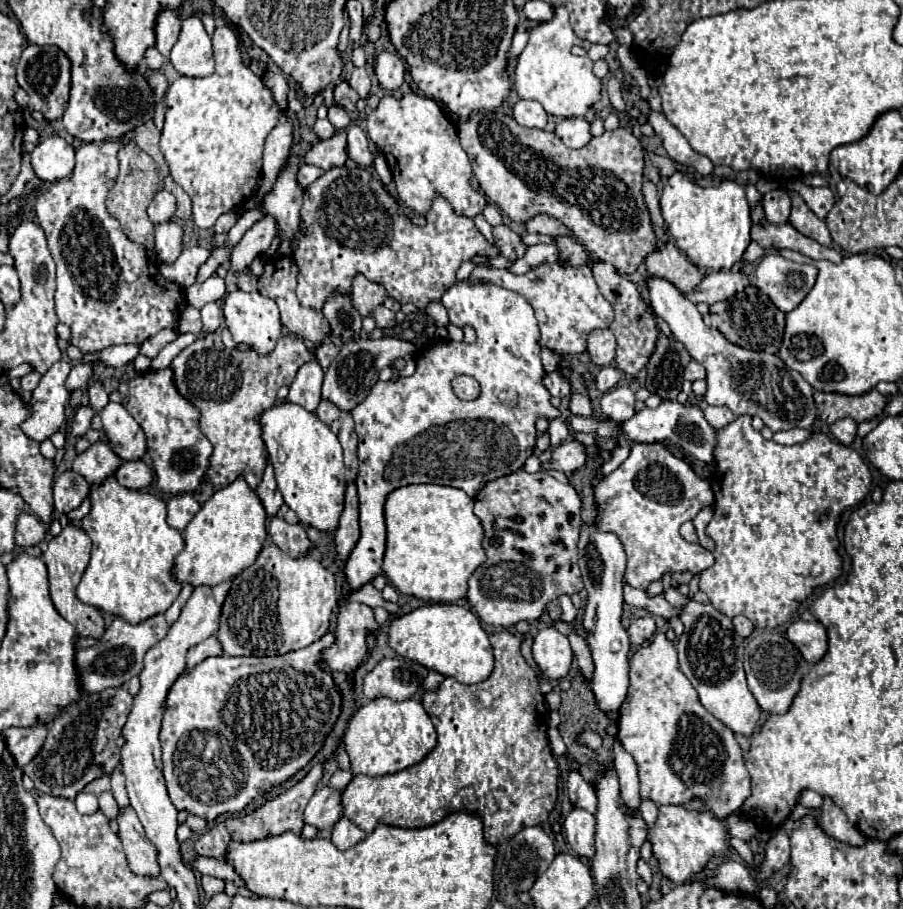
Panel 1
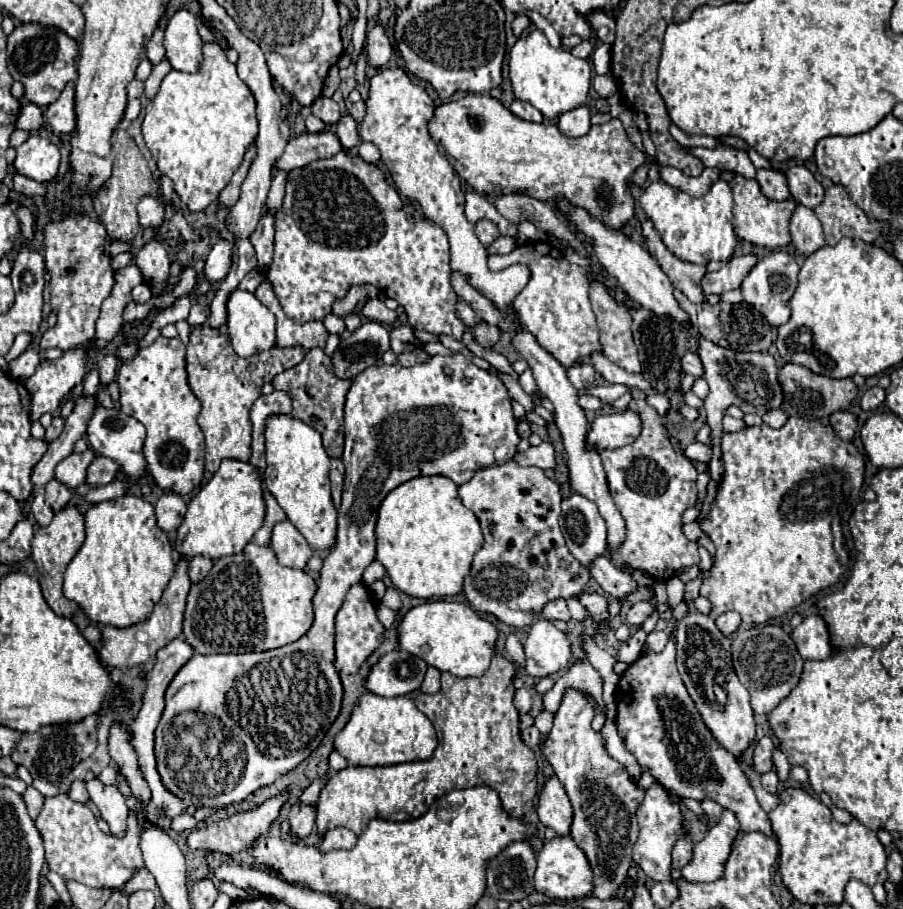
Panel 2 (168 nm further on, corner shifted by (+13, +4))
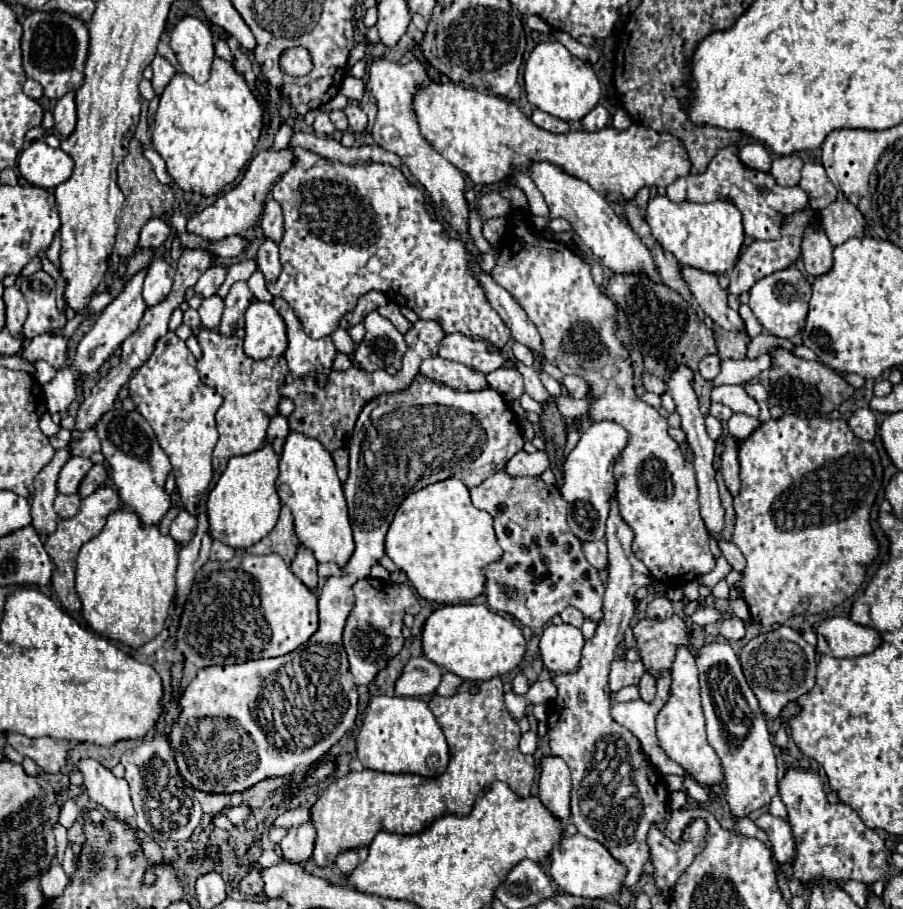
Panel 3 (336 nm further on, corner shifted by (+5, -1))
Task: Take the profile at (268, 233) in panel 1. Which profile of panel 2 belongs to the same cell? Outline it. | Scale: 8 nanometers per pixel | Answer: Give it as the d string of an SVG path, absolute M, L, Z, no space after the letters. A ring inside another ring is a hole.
M218 241L206 257L204 277L210 283L218 283L226 277L228 271L230 271L230 243L228 241Z

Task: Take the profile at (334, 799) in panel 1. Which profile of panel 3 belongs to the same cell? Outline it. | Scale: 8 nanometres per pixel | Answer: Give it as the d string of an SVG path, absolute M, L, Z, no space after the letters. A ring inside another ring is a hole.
M306 822L298 828L290 828L288 834L282 838L280 848L290 862L302 862L312 856L314 840L316 840L316 830L312 822Z

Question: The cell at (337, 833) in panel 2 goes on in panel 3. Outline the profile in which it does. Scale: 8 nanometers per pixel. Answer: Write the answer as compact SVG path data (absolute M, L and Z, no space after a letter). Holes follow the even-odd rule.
M354 848L354 850L344 850L342 854L336 856L334 864L340 868L342 874L350 874L360 862L364 862L368 856L368 848Z

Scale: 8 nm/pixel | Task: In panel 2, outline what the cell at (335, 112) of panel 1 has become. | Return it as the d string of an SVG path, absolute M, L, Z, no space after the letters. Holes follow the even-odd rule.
M318 97L318 101L314 101L314 105L312 105L312 113L318 119L322 119L326 125L334 125L342 117L340 105L334 103L330 97Z

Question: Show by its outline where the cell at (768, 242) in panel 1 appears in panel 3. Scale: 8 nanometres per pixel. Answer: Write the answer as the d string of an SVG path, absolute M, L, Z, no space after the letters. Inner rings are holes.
M728 146L722 148L710 162L708 170L704 174L688 174L682 178L676 178L666 190L666 196L672 202L714 202L716 198L726 198L732 204L738 206L742 212L742 222L744 222L744 232L746 236L754 240L778 240L780 238L780 228L784 218L790 214L804 210L808 206L806 192L800 186L790 186L782 188L776 184L776 180L768 172L758 172L750 170L744 164L740 164L736 156L738 148Z

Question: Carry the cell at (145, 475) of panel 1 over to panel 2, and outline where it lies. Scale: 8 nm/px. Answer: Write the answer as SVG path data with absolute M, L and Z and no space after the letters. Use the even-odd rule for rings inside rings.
M96 457L88 467L86 483L90 483L92 487L102 487L114 481L116 473L118 473L118 465L114 465L114 461L110 461L108 457Z

